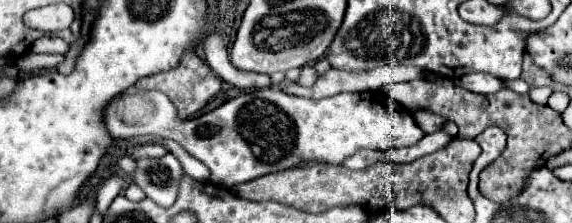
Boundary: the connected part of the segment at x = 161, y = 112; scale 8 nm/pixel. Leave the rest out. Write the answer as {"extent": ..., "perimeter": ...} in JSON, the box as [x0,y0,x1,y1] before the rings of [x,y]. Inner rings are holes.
{"extent":[103,87,423,189],"perimeter":[[[129,87],[125,93],[109,101],[103,115],[105,127],[113,139],[127,139],[135,135],[161,135],[177,141],[189,155],[205,163],[211,171],[211,183],[217,187],[231,189],[245,181],[253,181],[261,175],[297,167],[305,161],[325,161],[325,163],[343,163],[347,157],[355,155],[361,149],[397,149],[411,147],[423,139],[423,129],[415,123],[407,107],[397,103],[389,91],[365,91],[365,93],[339,93],[325,99],[307,99],[297,95],[287,95],[275,87],[259,89],[253,93],[243,93],[221,107],[191,119],[181,119],[175,105],[161,91],[145,91],[139,87]]]}

